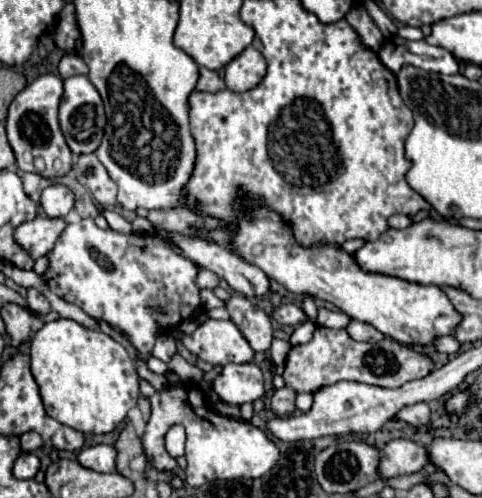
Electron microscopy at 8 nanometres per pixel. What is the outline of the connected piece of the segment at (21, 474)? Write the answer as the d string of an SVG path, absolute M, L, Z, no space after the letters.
M22 452L22 454L18 456L18 460L14 462L12 474L14 474L18 480L30 480L30 478L36 476L38 470L40 470L40 460L38 460L34 454Z

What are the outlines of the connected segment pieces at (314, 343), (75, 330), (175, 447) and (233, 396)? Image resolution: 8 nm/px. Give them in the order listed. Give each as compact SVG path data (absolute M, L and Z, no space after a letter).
M316 328L314 338L306 344L292 346L286 356L284 366L284 386L278 388L270 400L270 408L276 416L288 416L296 412L296 394L302 392L316 392L324 386L332 386L342 380L354 380L364 384L374 384L382 388L400 388L402 384L424 378L432 370L432 360L410 346L404 346L392 338L368 344L368 342L356 342L348 336L346 330L332 330L332 328Z
M68 318L46 322L34 332L30 370L40 386L46 412L80 432L112 432L138 402L138 372L126 348L102 330L88 330Z
M172 426L166 436L164 436L164 446L166 446L166 452L172 456L172 458L178 458L184 454L184 442L186 442L186 434L184 434L184 428L182 426Z
M254 362L246 364L226 364L222 374L214 380L214 392L228 404L254 402L264 396L262 370Z

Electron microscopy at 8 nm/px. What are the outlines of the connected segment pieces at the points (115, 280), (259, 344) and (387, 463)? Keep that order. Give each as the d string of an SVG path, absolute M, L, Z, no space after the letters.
M84 218L64 228L46 258L48 268L40 276L44 284L62 300L80 306L88 316L120 328L144 356L152 352L158 334L204 314L196 284L198 266L176 254L156 234L120 234L112 228L102 230L92 218Z
M234 294L226 302L226 308L230 312L230 320L238 326L242 336L248 340L250 348L254 352L266 352L272 342L270 318L240 294Z
M390 440L380 448L378 472L382 480L414 474L428 464L428 452L424 446L410 440Z

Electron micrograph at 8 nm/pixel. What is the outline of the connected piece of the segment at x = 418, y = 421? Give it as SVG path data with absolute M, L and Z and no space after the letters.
M412 404L412 406L404 406L396 418L412 424L412 426L424 426L430 422L430 406L428 404Z

